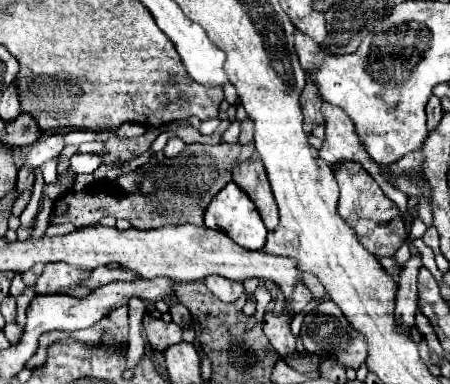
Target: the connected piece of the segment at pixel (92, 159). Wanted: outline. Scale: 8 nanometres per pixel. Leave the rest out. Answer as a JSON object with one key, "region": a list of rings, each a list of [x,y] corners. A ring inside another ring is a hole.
{"region":[[[75,154],[69,160],[69,170],[75,174],[91,174],[101,166],[99,154]]]}

